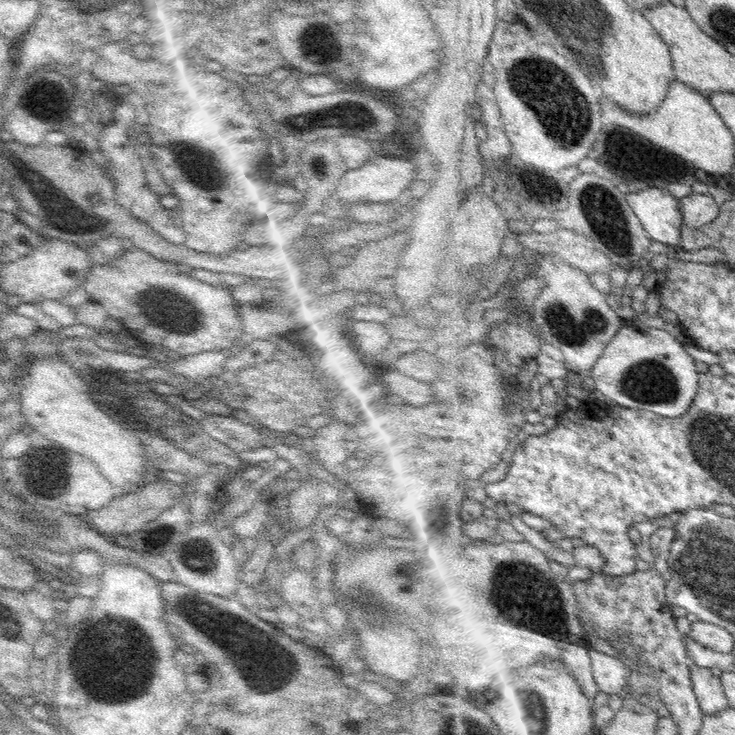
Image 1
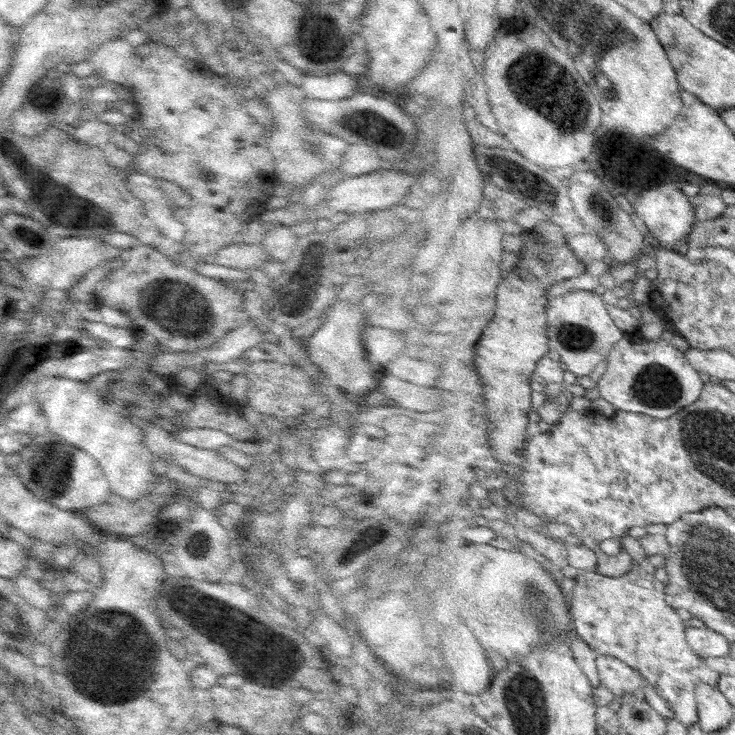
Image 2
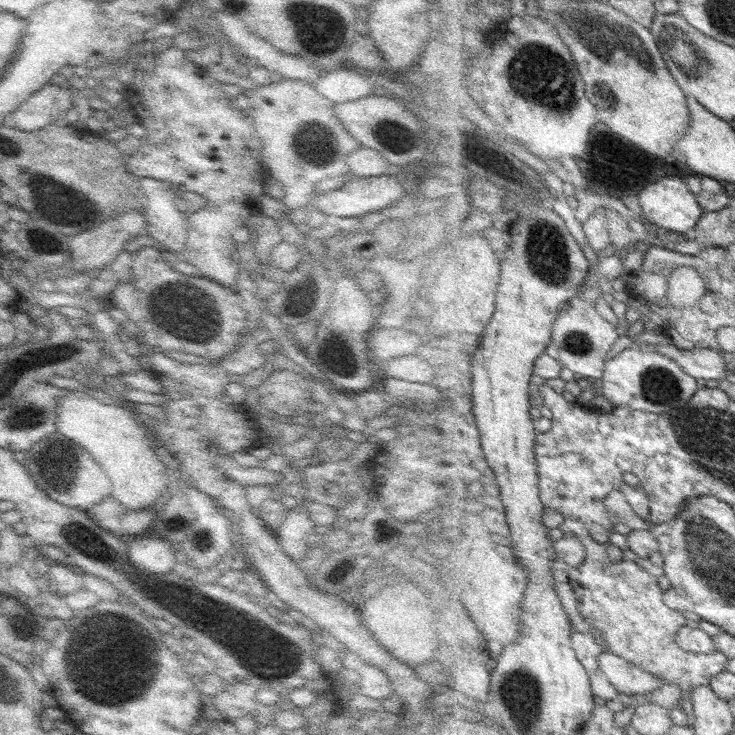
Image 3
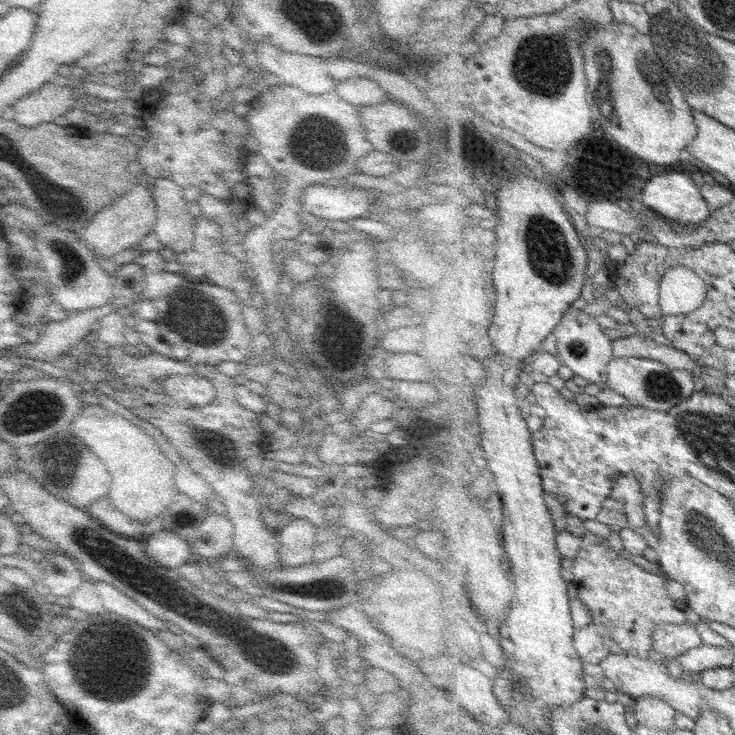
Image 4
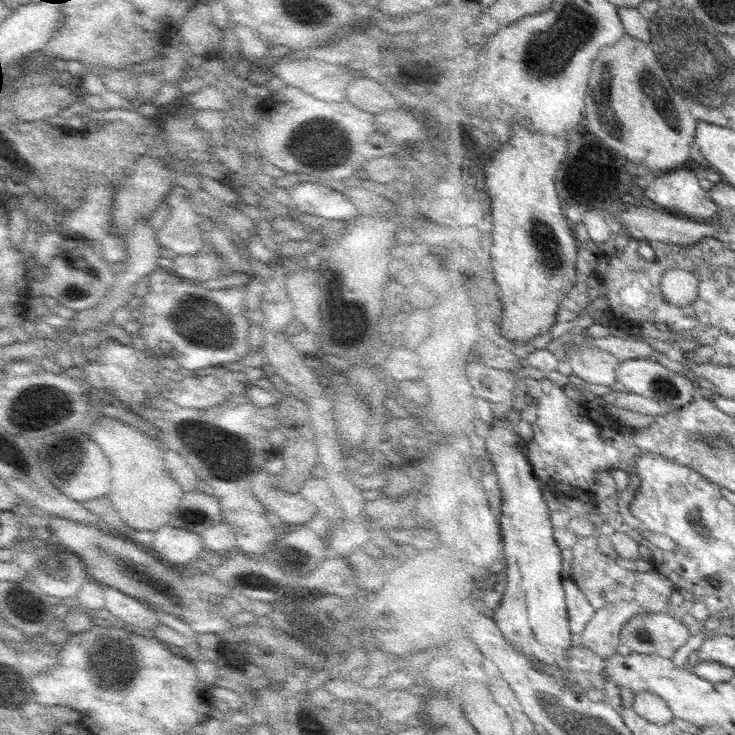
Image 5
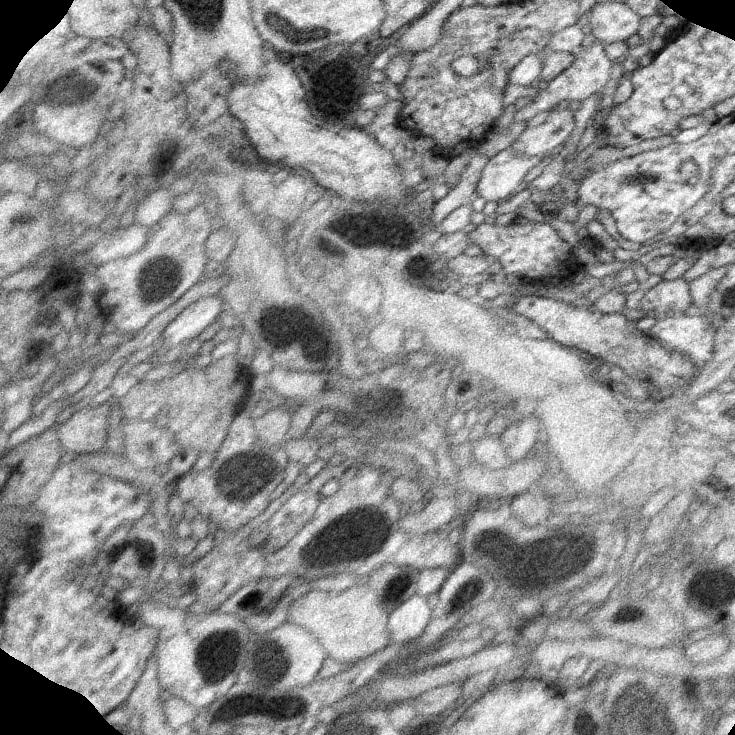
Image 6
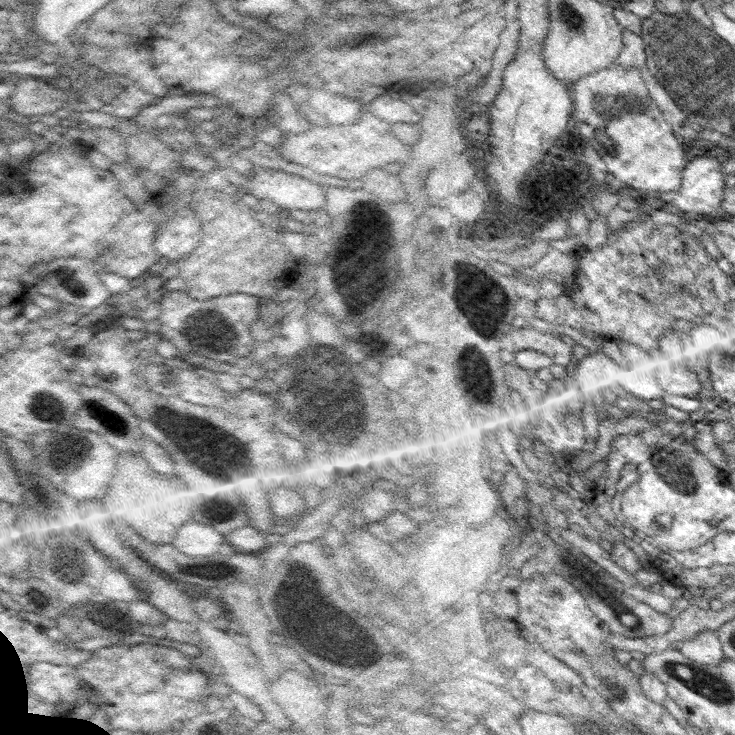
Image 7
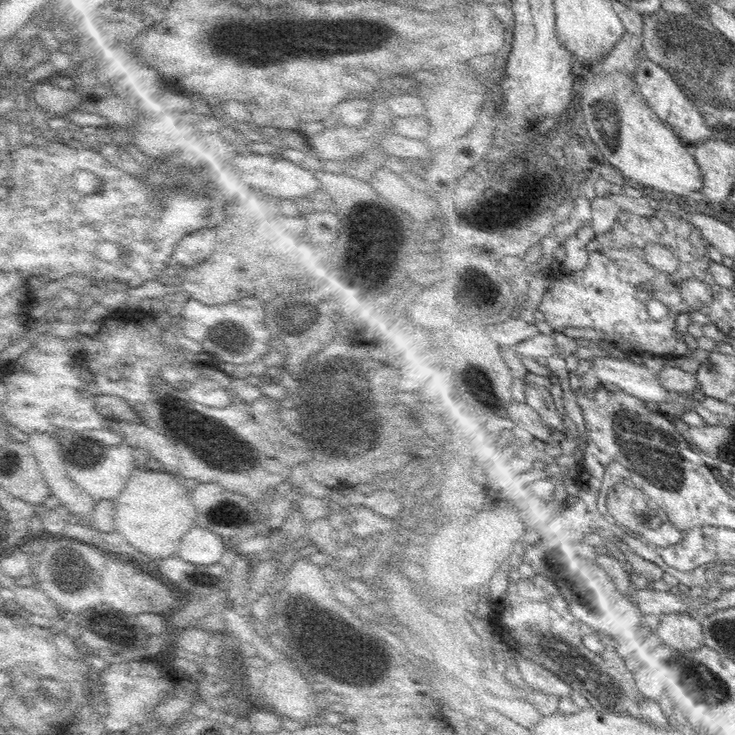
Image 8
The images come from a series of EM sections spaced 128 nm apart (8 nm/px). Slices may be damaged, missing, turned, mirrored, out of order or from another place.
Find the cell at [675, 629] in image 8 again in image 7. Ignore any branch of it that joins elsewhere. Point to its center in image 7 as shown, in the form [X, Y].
[707, 650]

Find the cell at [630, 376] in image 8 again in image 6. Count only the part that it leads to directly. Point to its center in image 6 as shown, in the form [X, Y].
[504, 173]

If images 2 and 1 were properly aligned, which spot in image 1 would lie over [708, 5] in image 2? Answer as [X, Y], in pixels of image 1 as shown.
[705, 0]

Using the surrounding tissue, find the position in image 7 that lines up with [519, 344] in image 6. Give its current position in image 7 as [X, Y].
[479, 478]

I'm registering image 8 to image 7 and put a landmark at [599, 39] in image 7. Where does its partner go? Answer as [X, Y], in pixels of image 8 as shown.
[601, 32]

